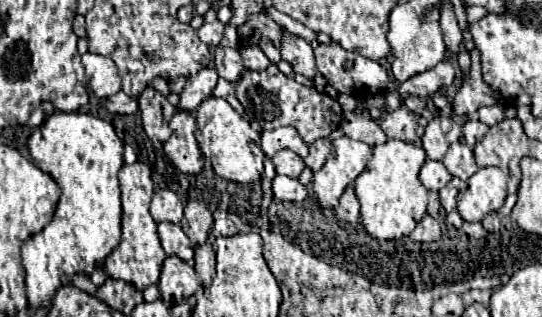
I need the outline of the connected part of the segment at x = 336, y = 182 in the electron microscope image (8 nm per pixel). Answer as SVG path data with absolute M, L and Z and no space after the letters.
M345 135L335 139L325 165L313 175L313 191L319 205L333 209L345 187L363 173L369 157L371 147L367 143L353 141Z

